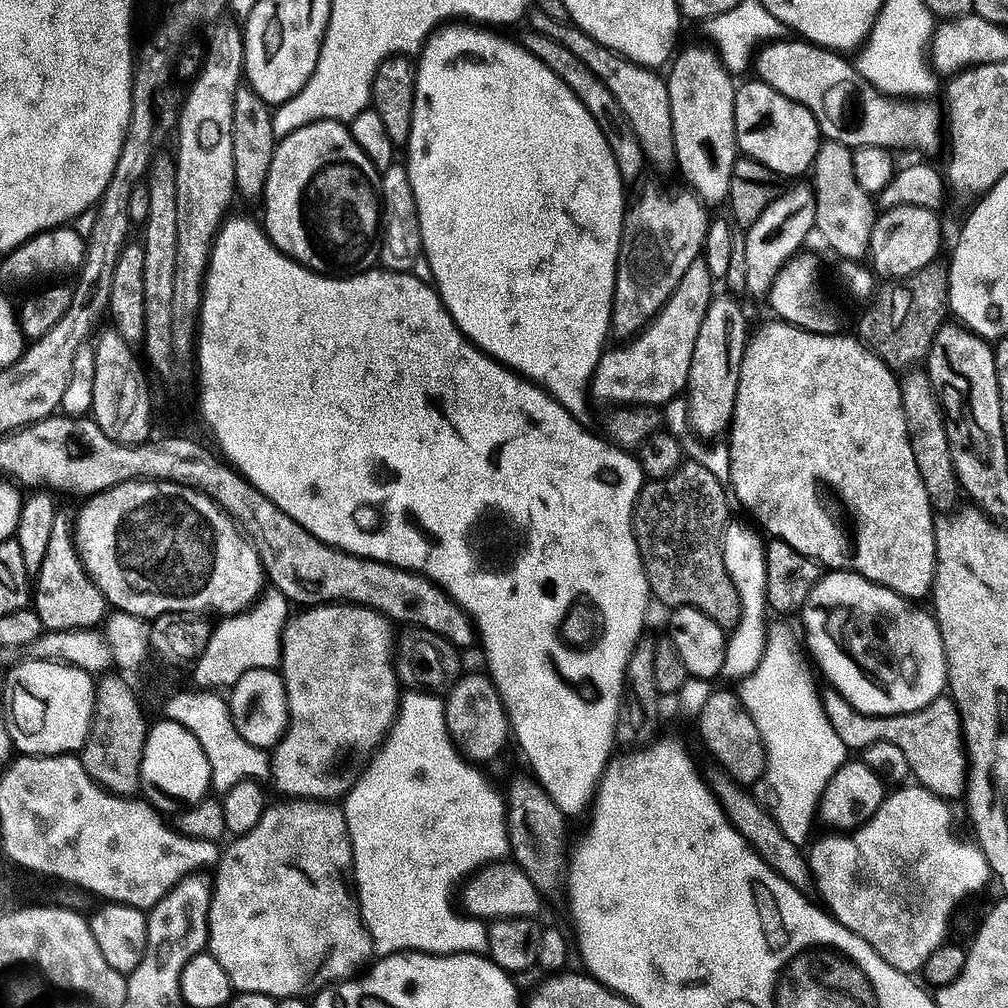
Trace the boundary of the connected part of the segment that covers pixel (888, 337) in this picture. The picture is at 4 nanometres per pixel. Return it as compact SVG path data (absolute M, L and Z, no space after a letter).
M943 263L931 264L918 274L910 274L901 280L889 280L876 292L874 303L860 320L859 339L871 348L872 352L886 362L886 366L897 374L907 373L923 365L928 358L928 351L938 334L940 325L945 323L948 308L948 269Z

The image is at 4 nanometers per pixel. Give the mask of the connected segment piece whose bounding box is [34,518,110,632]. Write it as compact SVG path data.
M63 518L57 519L54 536L50 538L50 548L46 550L46 560L42 570L34 580L34 610L42 618L49 632L96 628L105 623L110 605L98 586L88 577L88 571L76 551L73 529Z

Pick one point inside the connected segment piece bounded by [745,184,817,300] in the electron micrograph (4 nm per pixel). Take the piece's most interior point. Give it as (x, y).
(778, 236)

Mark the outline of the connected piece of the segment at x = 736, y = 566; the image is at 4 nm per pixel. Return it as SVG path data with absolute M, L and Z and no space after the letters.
M729 523L727 532L723 538L723 561L726 563L727 573L730 574L735 589L738 590L742 614L739 616L739 626L729 633L726 660L723 662L721 677L723 679L739 682L746 677L752 676L754 670L761 665L762 658L765 656L765 648L768 645L769 621L766 622L767 616L770 616L768 606L768 595L766 594L766 552L767 543L765 537L755 528L748 527L744 524Z

